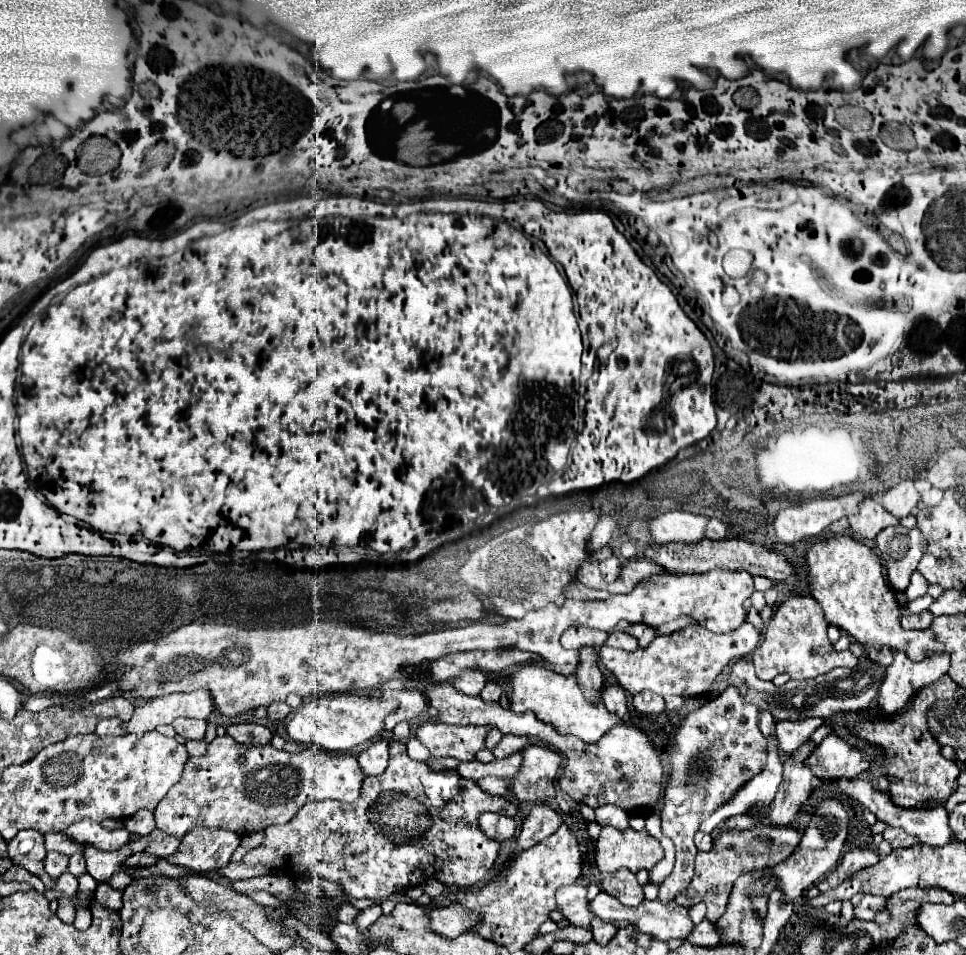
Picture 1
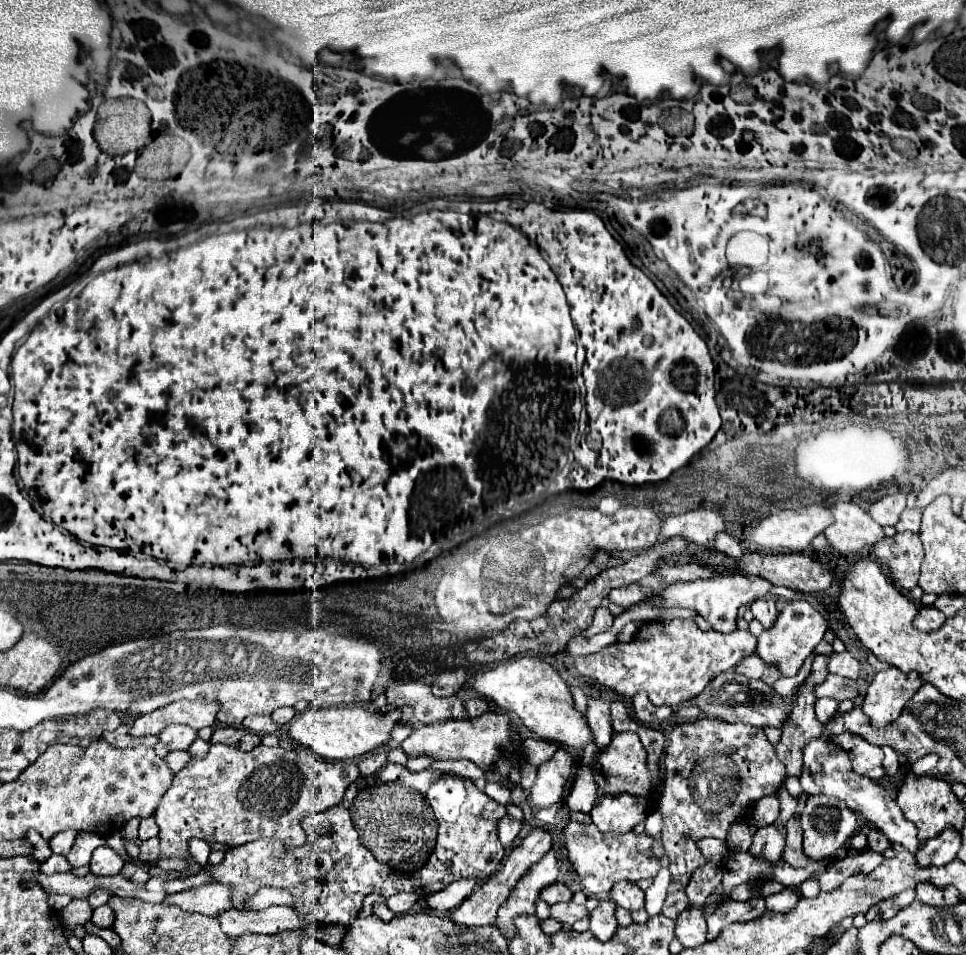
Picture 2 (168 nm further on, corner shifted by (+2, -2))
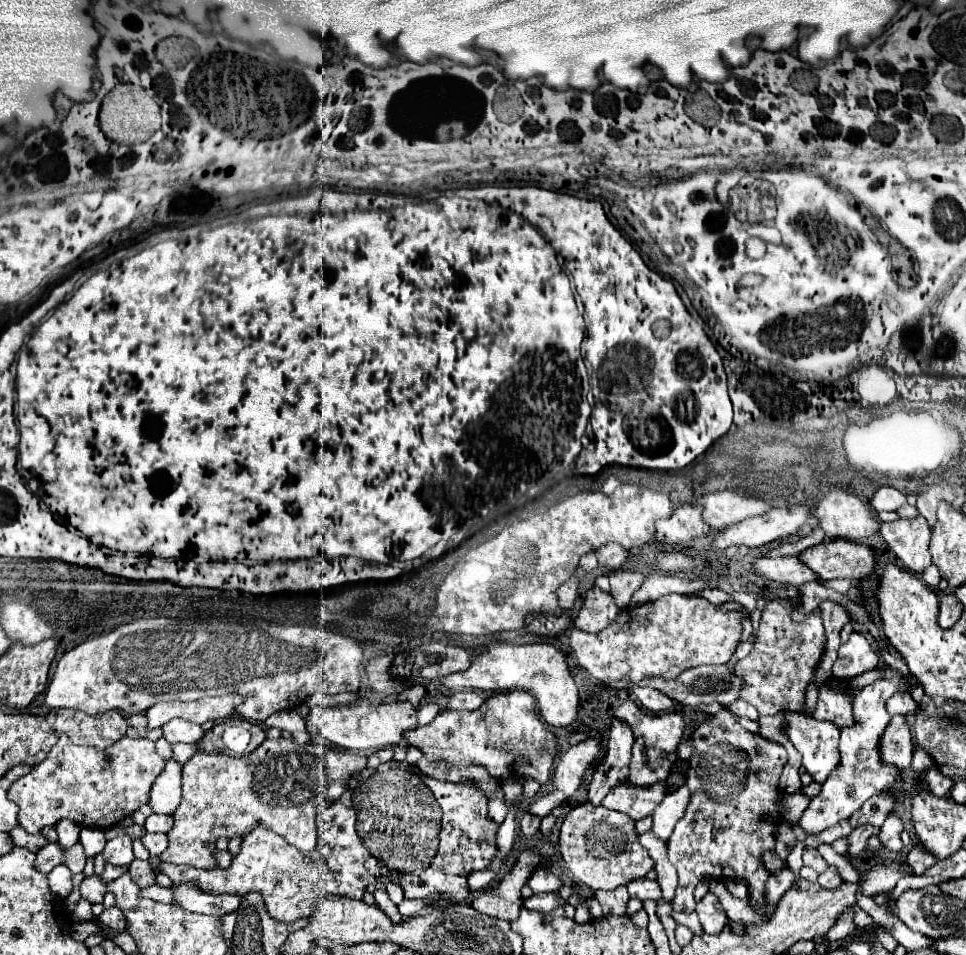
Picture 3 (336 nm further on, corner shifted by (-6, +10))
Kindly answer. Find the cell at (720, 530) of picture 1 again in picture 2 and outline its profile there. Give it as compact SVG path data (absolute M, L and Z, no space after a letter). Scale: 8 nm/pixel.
M721 532L721 536L715 538L715 548L717 548L717 552L721 552L725 556L731 556L735 560L743 558L743 554L745 554L743 548L739 546L739 542L731 534L727 534L727 532Z

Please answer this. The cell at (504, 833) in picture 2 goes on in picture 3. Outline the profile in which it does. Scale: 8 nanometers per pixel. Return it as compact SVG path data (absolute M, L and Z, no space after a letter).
M523 812L521 820L519 820L519 830L525 834L525 836L535 836L537 830L539 830L539 822L541 818L529 814L529 812Z

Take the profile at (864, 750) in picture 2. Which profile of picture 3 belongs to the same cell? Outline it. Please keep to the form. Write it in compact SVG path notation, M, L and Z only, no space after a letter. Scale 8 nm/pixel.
M893 716L887 726L887 732L883 732L883 740L879 740L879 756L883 756L883 764L895 764L899 770L911 766L911 730L901 716Z

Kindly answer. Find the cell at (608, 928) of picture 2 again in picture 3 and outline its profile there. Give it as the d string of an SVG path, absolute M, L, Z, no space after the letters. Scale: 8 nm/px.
M615 888L615 890L599 890L595 892L595 898L603 906L605 916L623 916L627 912L627 888Z

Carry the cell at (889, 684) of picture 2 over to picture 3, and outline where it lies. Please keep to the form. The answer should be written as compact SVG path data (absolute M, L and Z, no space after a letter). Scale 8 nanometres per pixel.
M885 668L885 674L881 678L877 678L871 686L865 686L855 696L855 704L853 704L855 726L841 730L841 744L839 744L841 766L825 780L825 784L821 786L821 792L815 798L811 798L807 810L803 812L803 818L799 820L799 824L801 824L801 828L805 828L805 832L821 834L829 826L839 824L843 818L851 818L851 814L855 810L859 810L867 798L883 792L885 788L895 784L895 780L901 776L901 772L895 766L879 764L877 746L879 746L879 738L881 738L885 726L891 720L887 716L885 702L895 692L909 692L909 690L911 690L911 684L905 674L901 674L899 670L893 670L893 668Z

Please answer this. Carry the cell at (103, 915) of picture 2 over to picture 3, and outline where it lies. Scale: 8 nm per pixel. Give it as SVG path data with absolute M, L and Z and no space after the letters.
M117 906L105 908L103 914L99 916L99 920L101 920L103 924L107 924L109 928L117 928L117 930L125 930L125 926L127 926L127 920L125 920L125 916L123 916L123 910L117 908Z

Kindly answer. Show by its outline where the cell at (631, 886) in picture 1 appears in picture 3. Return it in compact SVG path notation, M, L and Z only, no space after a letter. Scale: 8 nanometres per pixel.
M639 878L639 880L631 880L631 884L627 884L629 896L631 898L639 898L639 900L649 900L649 898L661 898L661 888L657 884L657 880L649 880L649 878Z

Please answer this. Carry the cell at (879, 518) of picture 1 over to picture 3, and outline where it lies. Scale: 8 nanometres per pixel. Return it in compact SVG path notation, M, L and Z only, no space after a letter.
M845 490L827 492L815 506L815 516L829 540L843 538L859 542L877 534L883 524L859 496Z

